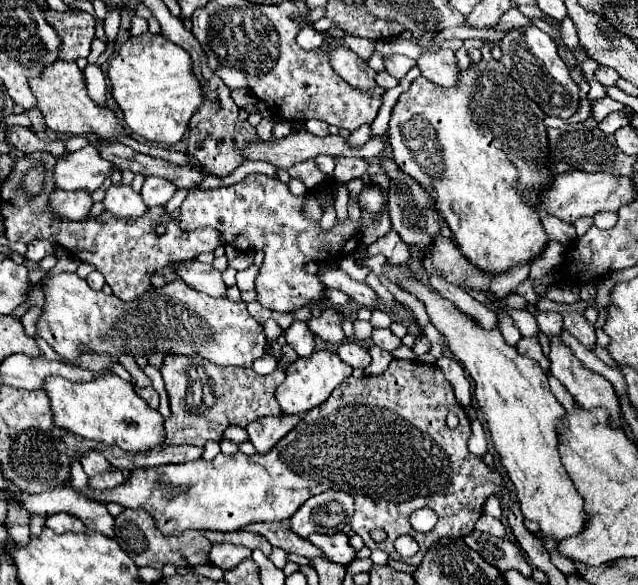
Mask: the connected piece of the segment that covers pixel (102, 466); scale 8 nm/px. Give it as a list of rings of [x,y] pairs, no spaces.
[[[98,450],[86,452],[80,462],[82,462],[82,468],[88,476],[96,476],[96,474],[102,474],[102,472],[112,472],[112,464]]]

